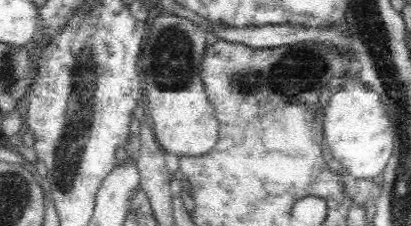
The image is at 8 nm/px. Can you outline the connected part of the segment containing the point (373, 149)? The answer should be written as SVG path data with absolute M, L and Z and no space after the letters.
M346 78L342 90L332 94L328 108L324 110L324 144L330 148L332 156L356 180L380 180L394 150L394 128L382 96L368 90L358 78Z

